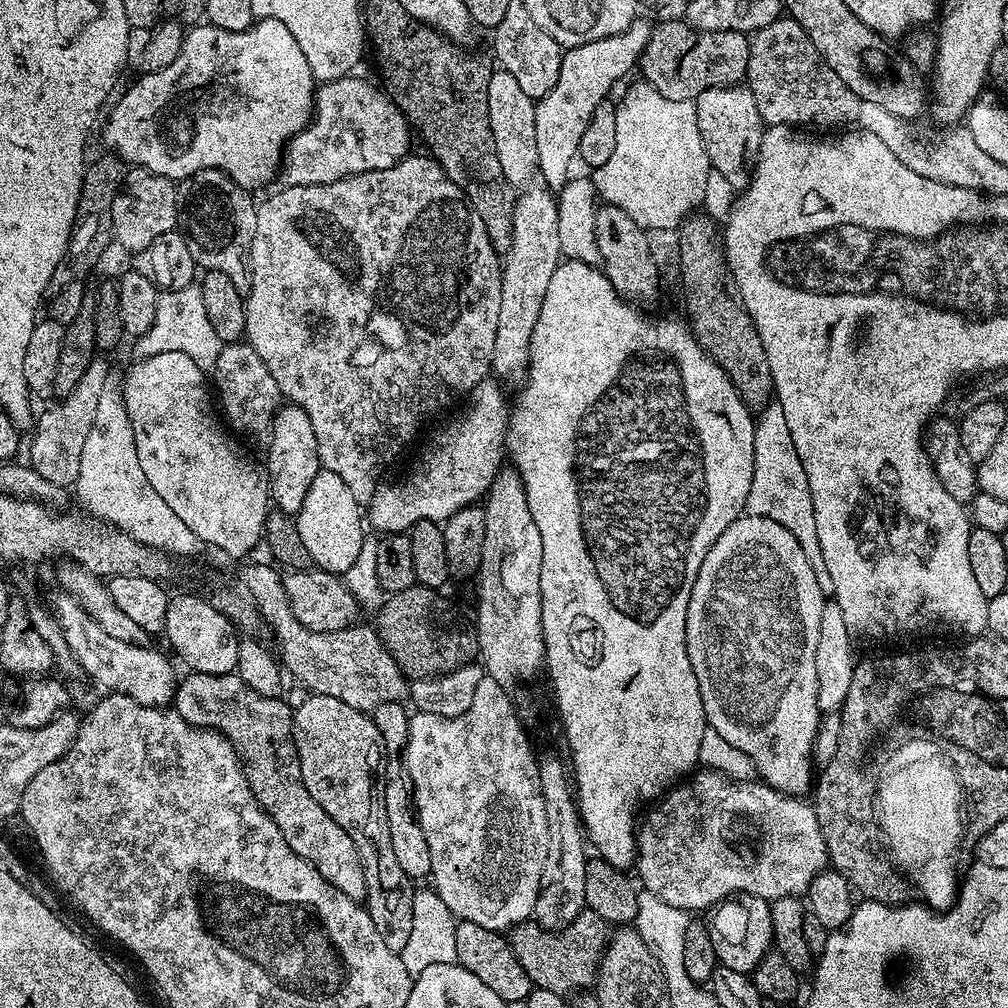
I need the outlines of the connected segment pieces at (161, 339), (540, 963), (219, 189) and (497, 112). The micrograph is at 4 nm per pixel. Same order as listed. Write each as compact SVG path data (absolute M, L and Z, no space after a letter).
M193 282L182 290L160 292L158 314L154 316L154 326L141 336L135 337L136 356L143 358L163 352L181 352L190 354L199 368L211 370L218 362L222 347L214 326L210 326L210 317L206 314L206 305L202 302L202 290L199 283Z
M585 907L578 914L578 918L574 918L574 922L570 922L565 928L549 930L540 927L535 922L525 922L517 924L510 932L514 958L518 958L518 962L522 962L522 970L526 970L526 974L530 974L533 985L537 988L554 990L554 994L562 997L567 997L568 992L572 992L571 994L583 993L595 985L596 972L600 969L600 960L604 956L609 939L610 925L601 916L594 914L594 910Z
M207 168L205 172L199 172L196 176L189 176L187 180L181 180L178 184L178 210L180 218L178 230L186 238L186 246L190 246L190 254L194 262L201 269L210 272L221 272L238 286L238 290L247 293L250 283L248 270L248 255L252 249L252 239L256 229L257 201L251 200L249 191L239 188L234 181L216 168Z
M496 70L490 78L488 105L490 106L490 130L494 134L494 146L498 150L498 162L502 162L502 174L513 186L527 185L538 172L536 166L538 141L534 139L536 101L531 100L522 91L513 75L503 70Z

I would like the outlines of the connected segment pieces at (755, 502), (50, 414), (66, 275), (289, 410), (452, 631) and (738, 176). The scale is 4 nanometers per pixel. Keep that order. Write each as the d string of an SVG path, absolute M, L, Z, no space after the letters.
M770 402L759 411L754 430L754 478L750 482L750 494L746 498L746 512L749 516L770 518L798 538L810 566L814 566L814 578L826 594L834 590L830 570L822 558L822 546L818 546L818 526L814 526L814 502L810 498L810 482L806 482L806 470L802 470L802 458L794 450L794 438L790 438L790 426L786 426L786 414L778 402Z
M102 356L92 360L82 374L82 379L60 404L46 409L37 417L34 426L34 438L30 446L31 467L54 485L63 488L75 485L81 465L83 443L90 434L90 427L94 424L95 411L98 408L99 395L105 389L106 382L110 379L111 372L107 362Z
M107 154L97 162L96 168L89 167L84 173L80 201L78 202L78 219L72 230L72 240L64 255L64 261L54 269L54 275L44 291L45 297L53 298L66 290L72 282L83 281L96 268L96 263L104 256L108 247L113 247L112 235L112 203L122 191L126 179L126 165L119 156Z
M285 403L281 406L276 411L272 430L266 437L266 443L268 443L266 479L271 503L287 516L295 517L296 513L302 510L302 504L306 502L306 490L310 490L310 482L314 482L314 474L318 474L322 467L318 454L318 438L314 438L314 426L310 426L310 418L306 418L306 410L302 410L297 404Z
M407 588L393 592L375 613L374 627L378 638L390 650L394 662L409 681L450 675L480 655L476 629L460 617L460 612L435 588Z
M725 84L722 88L702 90L694 103L698 114L698 130L715 175L720 175L735 190L747 188L756 162L760 159L760 147L766 131L762 114L758 114L758 102L754 102L754 94L746 86Z

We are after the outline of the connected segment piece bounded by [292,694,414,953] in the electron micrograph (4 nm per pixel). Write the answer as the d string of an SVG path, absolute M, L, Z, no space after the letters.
M315 694L305 697L292 713L292 737L300 759L300 777L306 790L310 790L310 798L334 822L346 826L346 834L350 834L364 867L370 918L386 947L404 952L414 914L414 882L398 866L390 843L390 826L386 826L386 762L370 762L370 748L384 748L384 739L369 713L354 710L354 706L346 706L338 698Z

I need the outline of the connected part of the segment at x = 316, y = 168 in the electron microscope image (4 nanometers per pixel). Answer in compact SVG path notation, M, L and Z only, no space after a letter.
M349 74L337 80L325 80L317 87L314 111L308 121L308 127L291 140L282 157L282 180L284 176L285 185L305 188L311 184L338 182L347 176L386 170L409 155L411 148L408 147L411 146L412 140L414 141L414 132L408 117L379 87L377 88L359 80L356 74Z

